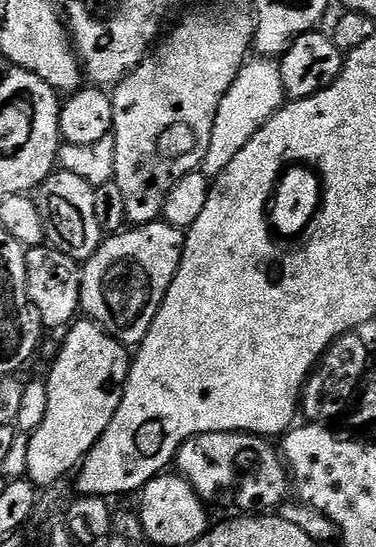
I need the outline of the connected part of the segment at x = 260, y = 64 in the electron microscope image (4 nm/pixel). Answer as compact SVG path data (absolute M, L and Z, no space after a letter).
M257 57L246 62L235 77L231 89L219 101L219 113L215 113L215 125L211 129L211 145L207 145L207 157L203 157L200 170L204 175L216 177L235 161L239 149L263 129L263 125L286 102L280 66L272 58Z

